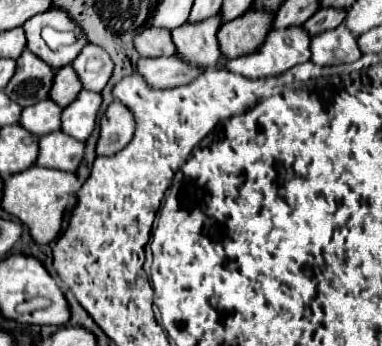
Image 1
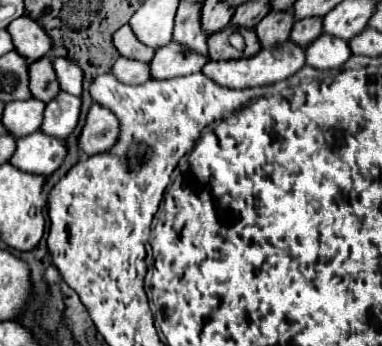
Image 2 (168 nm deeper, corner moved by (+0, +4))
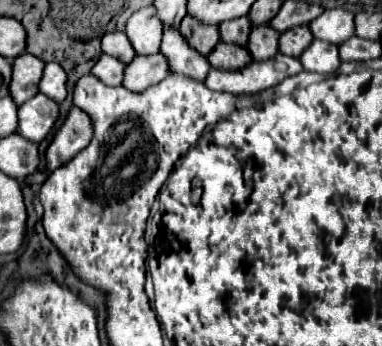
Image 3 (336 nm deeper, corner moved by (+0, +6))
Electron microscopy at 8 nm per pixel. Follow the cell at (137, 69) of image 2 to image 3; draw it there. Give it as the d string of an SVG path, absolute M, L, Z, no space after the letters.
M102 54L98 64L94 66L94 76L100 78L108 86L120 86L124 80L124 70L126 70L124 62L116 60L114 56Z

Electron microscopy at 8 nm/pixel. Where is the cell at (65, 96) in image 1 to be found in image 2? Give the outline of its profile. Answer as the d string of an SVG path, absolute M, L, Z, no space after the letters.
M50 58L30 62L30 94L42 102L50 102L60 92Z

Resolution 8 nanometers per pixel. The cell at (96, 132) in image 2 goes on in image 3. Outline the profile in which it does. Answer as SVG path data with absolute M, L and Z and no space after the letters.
M72 106L64 126L56 132L50 148L46 150L46 162L50 170L56 170L58 166L66 164L70 158L74 158L82 148L86 148L94 138L94 124L92 118L84 112Z

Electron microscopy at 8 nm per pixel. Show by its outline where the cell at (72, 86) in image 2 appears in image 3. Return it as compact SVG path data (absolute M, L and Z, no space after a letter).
M50 62L44 68L44 76L40 80L40 92L58 100L58 102L62 102L68 96L66 82L68 82L68 76L66 76L64 68L56 62Z

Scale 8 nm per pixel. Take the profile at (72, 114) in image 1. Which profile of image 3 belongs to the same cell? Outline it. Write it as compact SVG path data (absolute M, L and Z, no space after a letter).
M36 94L32 100L24 102L18 110L18 134L30 140L42 142L48 138L60 116L60 102L46 94Z

